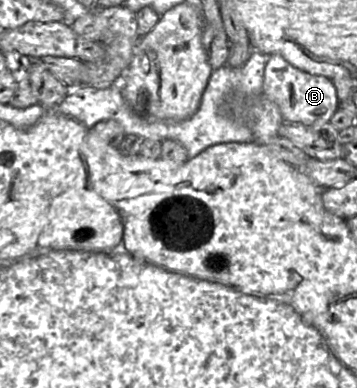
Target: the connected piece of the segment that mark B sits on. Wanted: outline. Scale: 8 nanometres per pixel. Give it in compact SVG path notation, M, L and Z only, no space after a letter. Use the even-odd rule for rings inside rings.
M279 54L268 55L263 95L278 106L284 121L289 123L324 124L330 122L339 107L337 91L331 79L300 70Z

